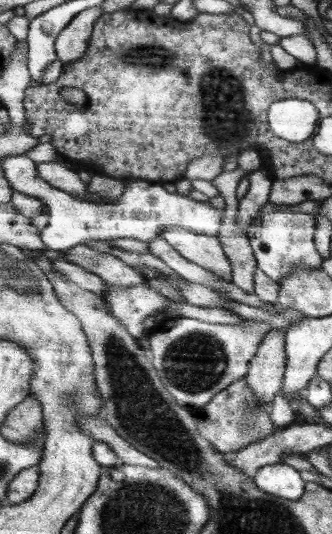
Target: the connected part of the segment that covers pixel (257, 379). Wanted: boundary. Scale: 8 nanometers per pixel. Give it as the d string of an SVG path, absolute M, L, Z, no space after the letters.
M271 329L260 342L259 352L245 375L247 385L256 392L264 407L271 405L277 392L282 389L287 358L284 333Z

